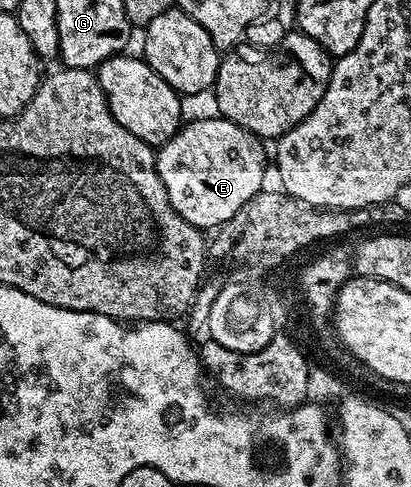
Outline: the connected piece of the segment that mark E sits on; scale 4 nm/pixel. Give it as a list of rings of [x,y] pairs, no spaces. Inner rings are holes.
[[[220,116],[213,118],[197,118],[194,122],[186,121],[181,129],[171,136],[156,151],[157,171],[163,180],[163,188],[167,188],[167,196],[171,200],[171,208],[187,220],[187,224],[196,226],[202,232],[220,228],[224,222],[231,220],[251,196],[261,193],[265,182],[265,150],[262,139],[247,132],[239,124]]]

